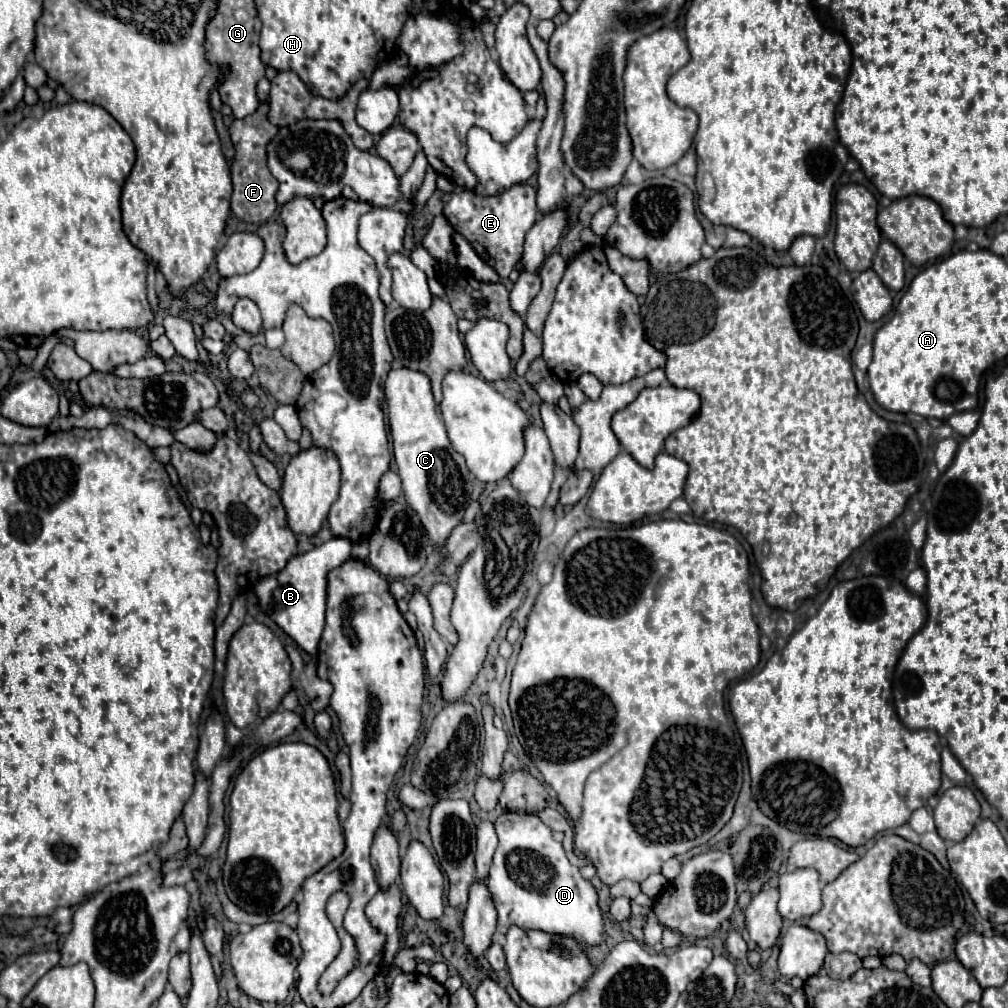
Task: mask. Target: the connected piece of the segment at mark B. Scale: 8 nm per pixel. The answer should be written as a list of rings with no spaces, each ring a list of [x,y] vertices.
[[[331,538],[329,542],[313,548],[311,552],[293,556],[287,566],[255,584],[255,596],[261,610],[287,634],[299,648],[309,654],[317,654],[317,646],[325,626],[325,604],[327,604],[327,574],[351,558],[351,542],[347,538]]]

